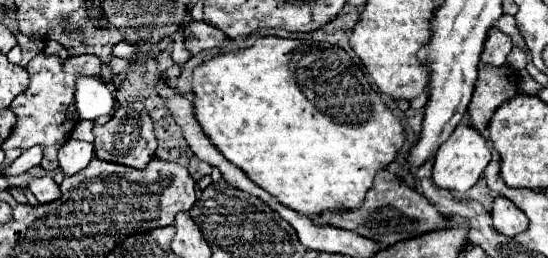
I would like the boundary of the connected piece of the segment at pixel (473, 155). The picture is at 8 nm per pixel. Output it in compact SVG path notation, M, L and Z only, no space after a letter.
M458 125L452 131L452 135L448 137L448 141L444 141L436 153L432 179L442 189L464 193L482 177L486 165L490 163L490 157L492 157L492 153L488 149L488 141L470 125Z

